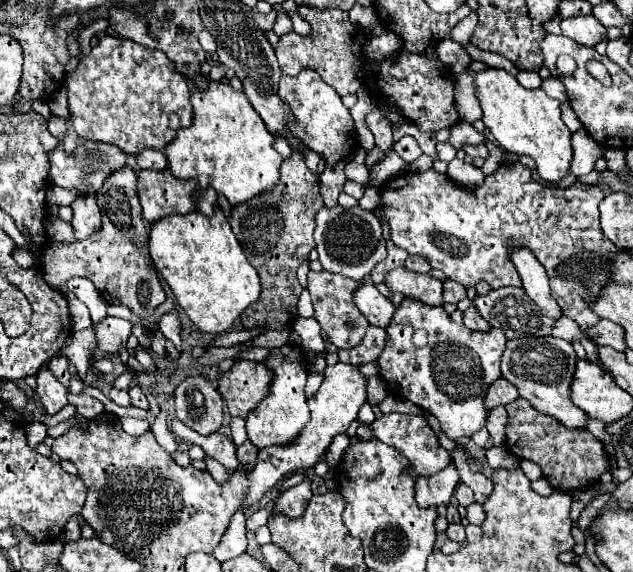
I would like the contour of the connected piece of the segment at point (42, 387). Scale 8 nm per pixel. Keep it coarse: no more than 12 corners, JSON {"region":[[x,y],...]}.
{"region":[[43,364],[37,372],[37,396],[47,414],[67,404],[65,386]]}

